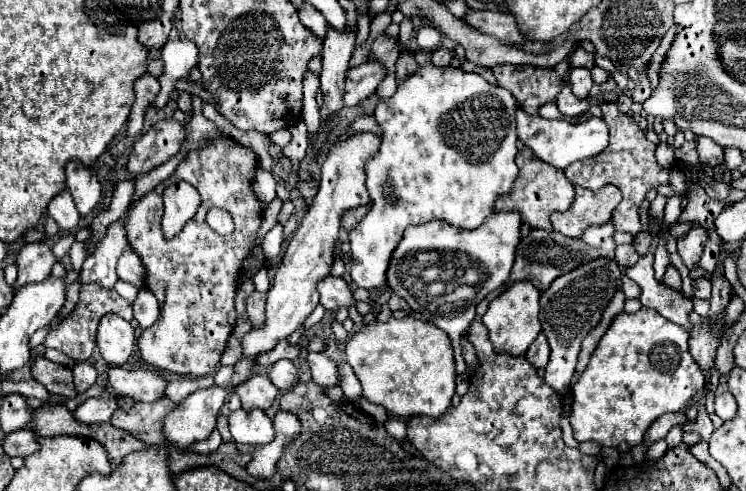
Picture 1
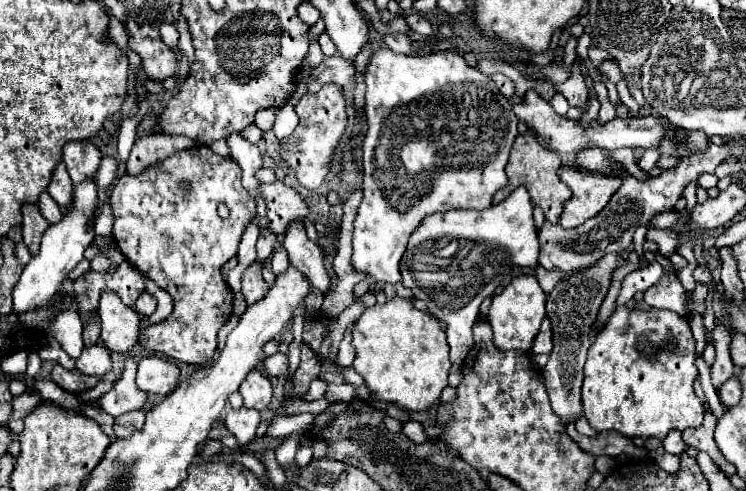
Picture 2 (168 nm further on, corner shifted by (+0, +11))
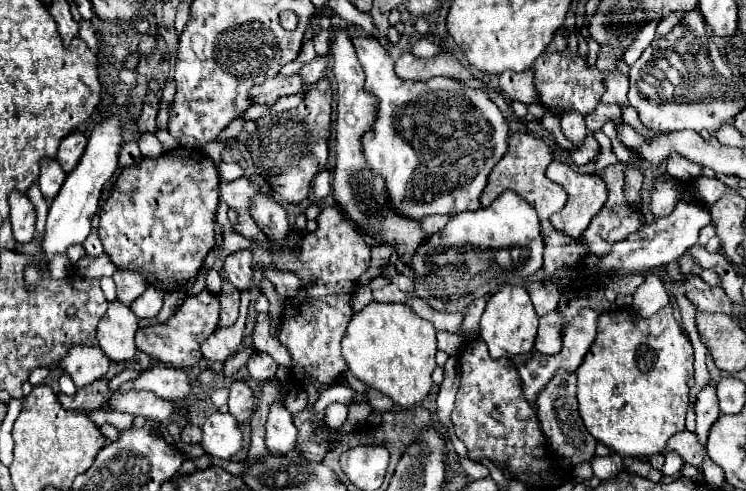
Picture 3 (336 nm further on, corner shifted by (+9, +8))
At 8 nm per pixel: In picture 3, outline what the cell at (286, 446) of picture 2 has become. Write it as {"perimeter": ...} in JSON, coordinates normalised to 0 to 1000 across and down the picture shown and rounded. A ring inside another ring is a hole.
{"perimeter":[[[369,819],[358,864],[355,864],[355,904],[363,925],[382,925],[393,916],[398,896],[398,872],[393,864],[390,843],[379,827],[379,819]]]}

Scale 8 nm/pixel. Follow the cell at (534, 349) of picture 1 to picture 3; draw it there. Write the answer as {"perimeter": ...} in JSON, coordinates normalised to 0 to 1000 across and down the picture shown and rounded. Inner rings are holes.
{"perimeter":[[[744,631],[723,652],[717,713],[725,721],[747,721],[752,705],[755,705],[755,652],[752,640]]]}

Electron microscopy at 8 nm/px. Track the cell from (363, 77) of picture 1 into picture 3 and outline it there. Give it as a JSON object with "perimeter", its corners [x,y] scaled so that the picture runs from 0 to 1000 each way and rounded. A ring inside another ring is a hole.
{"perimeter":[[[369,155],[339,179],[339,212],[363,212],[377,196],[398,191],[406,179],[403,155]]]}

